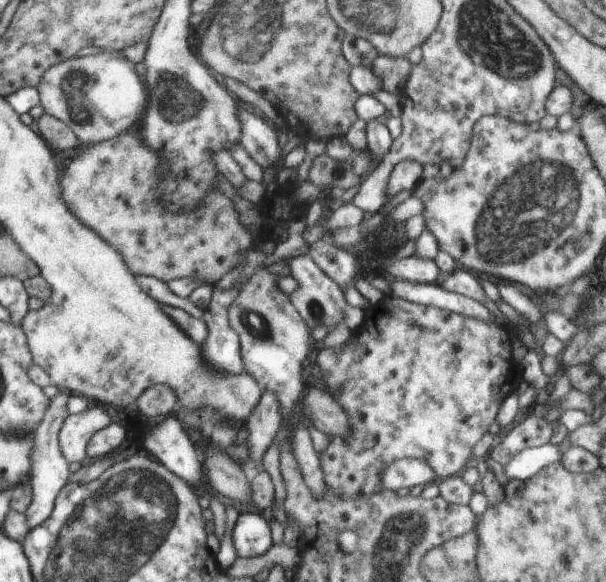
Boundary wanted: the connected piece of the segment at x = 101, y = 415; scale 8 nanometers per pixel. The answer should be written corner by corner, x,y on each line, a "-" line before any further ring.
91,407
71,414
60,431
61,449
69,463
88,461
88,443
98,431
111,425
109,413
101,407

